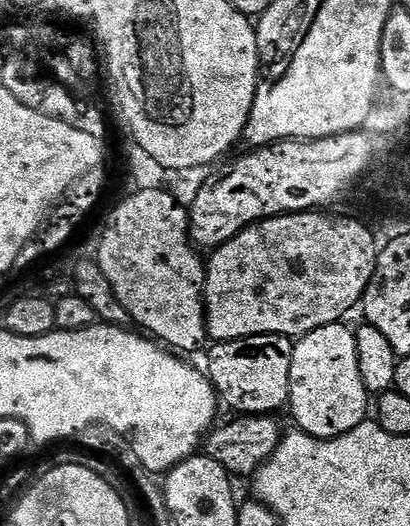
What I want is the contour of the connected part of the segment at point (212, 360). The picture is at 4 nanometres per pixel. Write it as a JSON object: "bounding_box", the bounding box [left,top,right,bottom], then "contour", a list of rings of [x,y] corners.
{"bounding_box":[205,335,295,415],"contour":[[[253,335],[243,339],[233,339],[223,343],[215,342],[210,356],[206,359],[205,374],[218,392],[218,398],[242,415],[274,415],[290,402],[290,382],[292,381],[292,353],[295,340],[289,335]]]}

